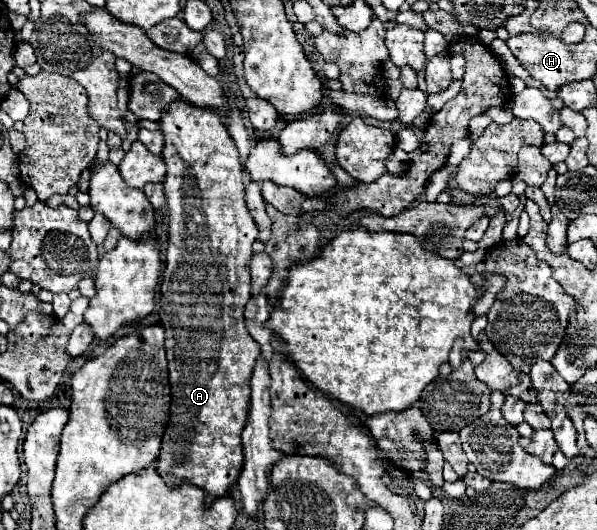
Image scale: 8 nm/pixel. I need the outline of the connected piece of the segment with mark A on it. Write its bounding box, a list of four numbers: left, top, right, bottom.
[158,99,260,503]

